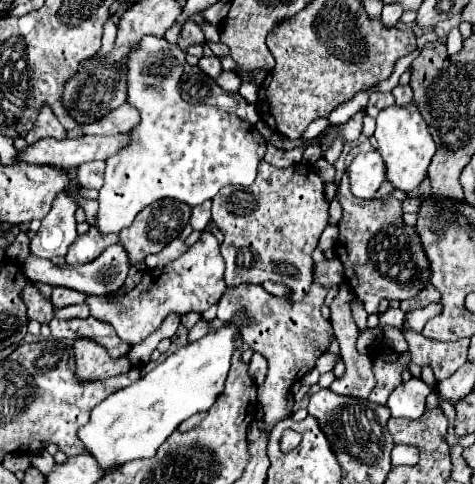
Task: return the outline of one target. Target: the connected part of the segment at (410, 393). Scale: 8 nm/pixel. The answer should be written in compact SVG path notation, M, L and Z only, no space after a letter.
M411 378L409 382L401 382L389 396L387 406L391 410L393 418L409 418L417 420L427 410L427 396L431 394L431 388L419 380Z

